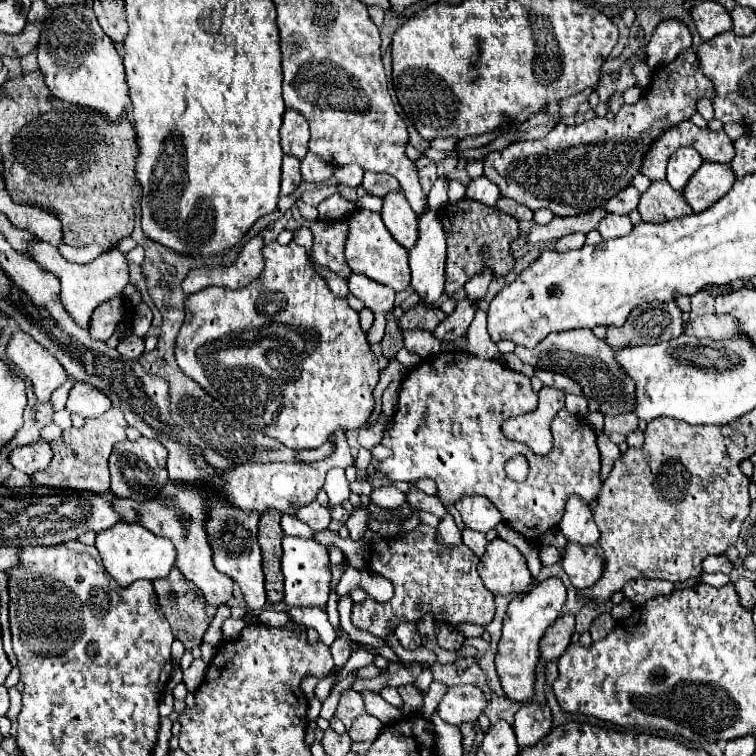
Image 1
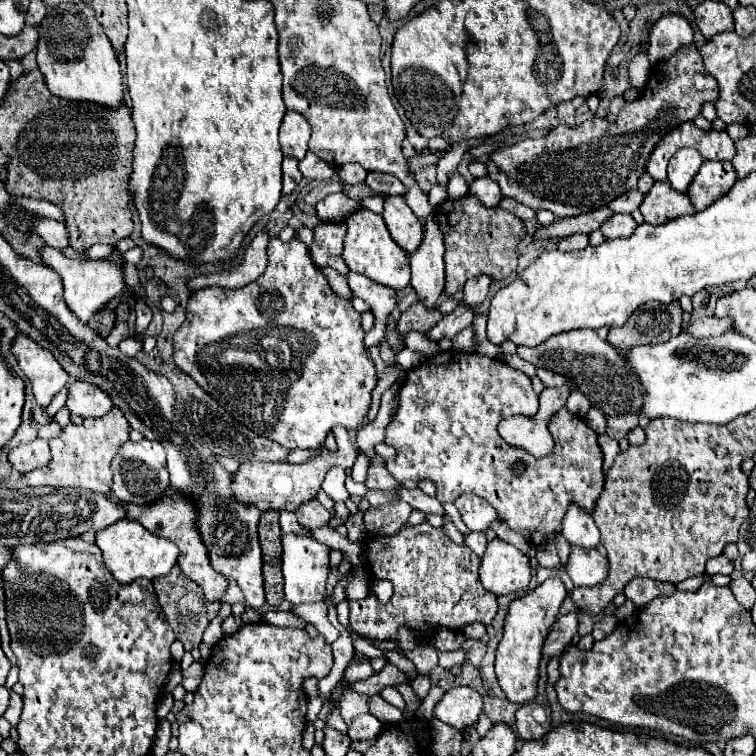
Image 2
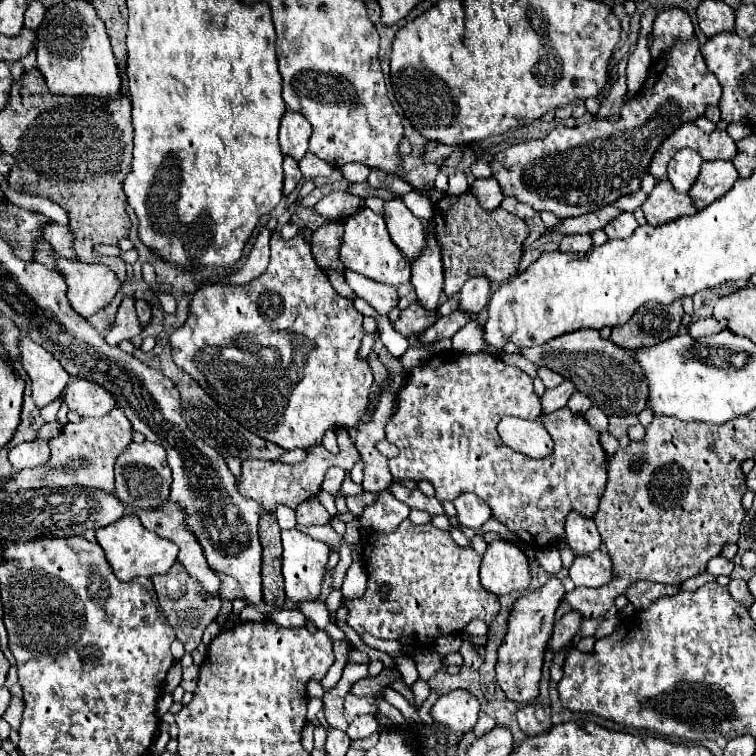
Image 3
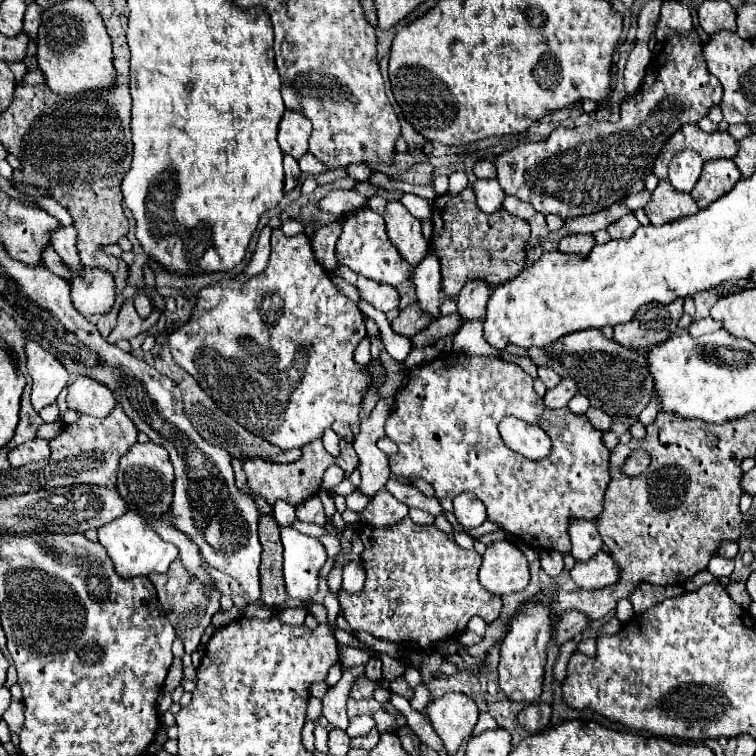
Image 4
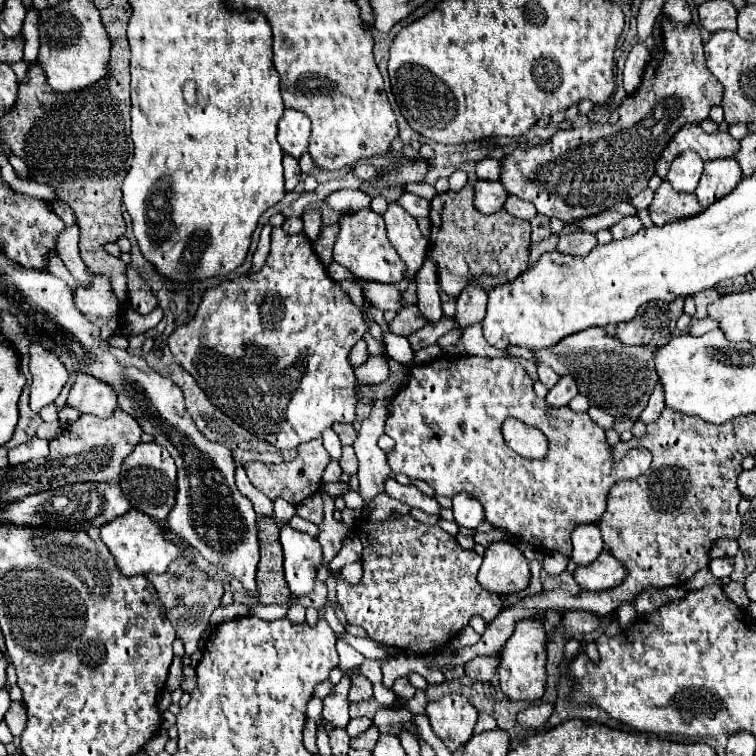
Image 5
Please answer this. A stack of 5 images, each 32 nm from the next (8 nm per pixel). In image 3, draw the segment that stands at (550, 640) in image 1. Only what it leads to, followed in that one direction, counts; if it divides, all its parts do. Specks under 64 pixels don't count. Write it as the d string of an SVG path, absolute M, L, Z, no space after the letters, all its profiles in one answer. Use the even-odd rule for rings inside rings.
M576 610L566 612L566 614L554 624L554 634L552 634L548 646L550 646L554 652L558 652L564 644L572 642L572 638L580 632L582 620L584 620L584 616L582 616L580 612L576 612Z

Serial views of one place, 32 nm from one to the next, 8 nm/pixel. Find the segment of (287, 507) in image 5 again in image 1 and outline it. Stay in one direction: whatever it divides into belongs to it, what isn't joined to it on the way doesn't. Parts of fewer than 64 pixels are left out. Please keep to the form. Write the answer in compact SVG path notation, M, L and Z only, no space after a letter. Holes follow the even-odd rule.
M282 514L280 526L282 526L284 534L288 534L288 536L306 536L306 538L314 536L314 532L304 522L296 520L294 514Z

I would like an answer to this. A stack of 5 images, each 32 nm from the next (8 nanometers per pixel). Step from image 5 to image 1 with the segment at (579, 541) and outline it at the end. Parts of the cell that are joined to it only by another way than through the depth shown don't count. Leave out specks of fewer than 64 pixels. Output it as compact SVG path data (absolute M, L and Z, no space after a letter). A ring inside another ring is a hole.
M576 496L566 504L566 514L560 522L560 532L568 542L582 546L596 546L600 538L596 522L592 520L592 508L588 508L588 504L580 504Z

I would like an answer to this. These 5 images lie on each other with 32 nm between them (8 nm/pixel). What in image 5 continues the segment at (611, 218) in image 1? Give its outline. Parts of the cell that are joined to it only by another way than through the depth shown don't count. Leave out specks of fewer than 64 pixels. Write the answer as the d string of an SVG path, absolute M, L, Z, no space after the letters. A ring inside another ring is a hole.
M628 216L628 218L620 220L618 224L614 224L614 228L612 228L610 232L612 232L614 240L622 240L622 238L632 236L632 234L634 234L634 232L638 232L640 228L642 228L640 218L638 218L638 216Z

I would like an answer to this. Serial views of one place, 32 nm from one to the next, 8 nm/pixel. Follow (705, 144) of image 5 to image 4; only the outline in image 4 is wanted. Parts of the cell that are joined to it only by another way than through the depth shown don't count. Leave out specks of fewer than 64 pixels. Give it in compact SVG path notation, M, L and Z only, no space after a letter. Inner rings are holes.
M684 124L680 132L664 144L664 152L656 158L654 174L664 180L668 174L668 164L674 158L676 152L682 150L694 150L702 156L702 160L716 160L716 158L734 158L738 152L738 142L728 132L714 132L706 134L696 124Z

